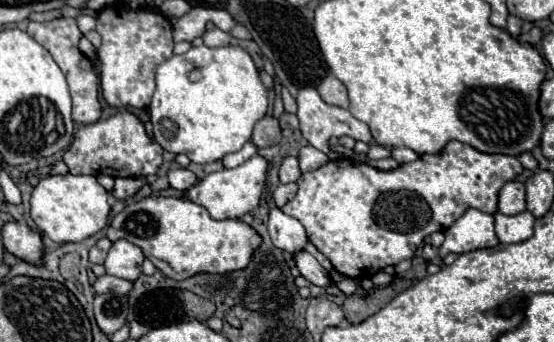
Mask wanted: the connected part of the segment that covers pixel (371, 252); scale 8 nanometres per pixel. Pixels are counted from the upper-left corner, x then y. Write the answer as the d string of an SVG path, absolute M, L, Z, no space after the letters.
M448 141L448 145L440 153L420 155L416 161L400 165L394 171L378 171L368 163L360 163L354 159L334 159L316 171L302 173L298 181L298 193L282 207L282 211L304 225L308 239L330 259L332 267L340 275L366 279L382 271L386 265L398 265L404 259L412 259L414 251L428 235L432 235L434 231L446 231L468 209L478 209L494 215L496 237L500 239L500 243L522 243L530 239L536 221L530 211L512 217L496 213L498 191L504 183L512 181L520 173L522 165L516 157L480 153L478 149L472 149L472 145L464 145L460 141Z

